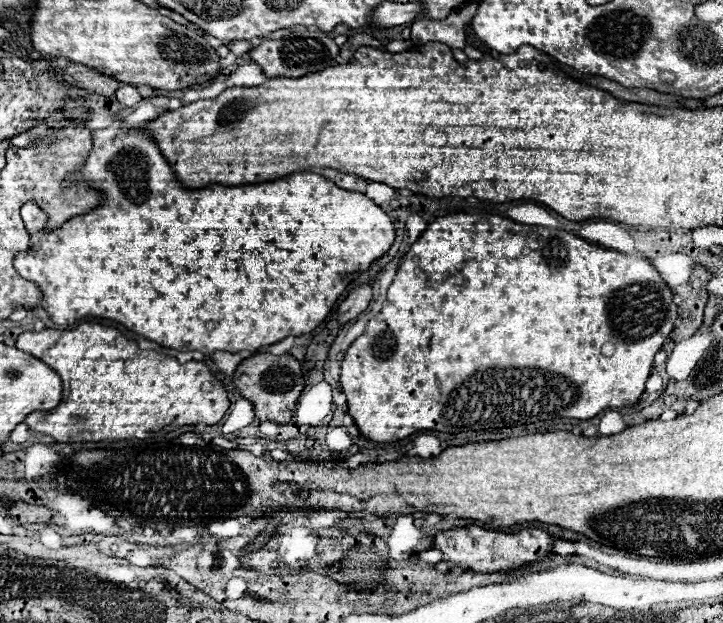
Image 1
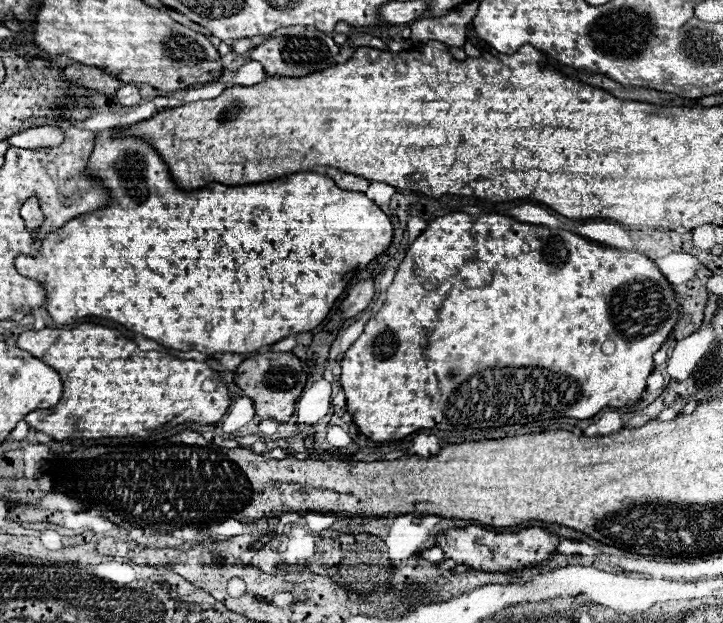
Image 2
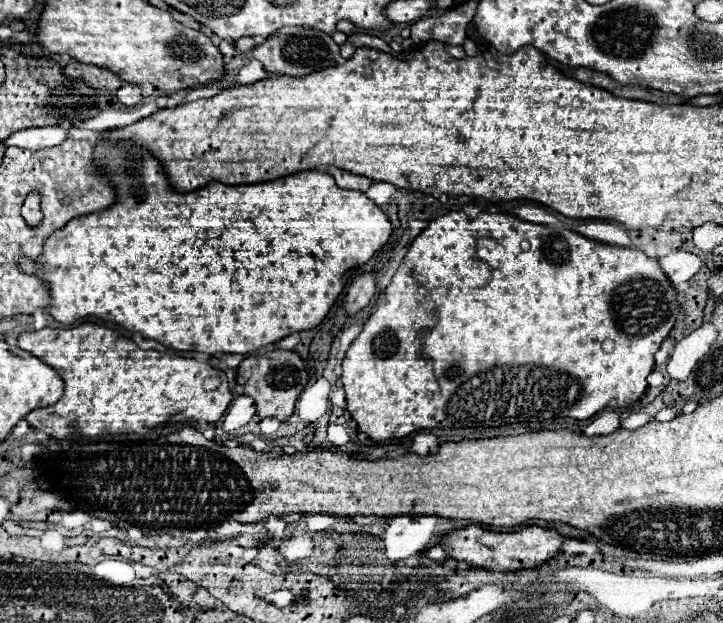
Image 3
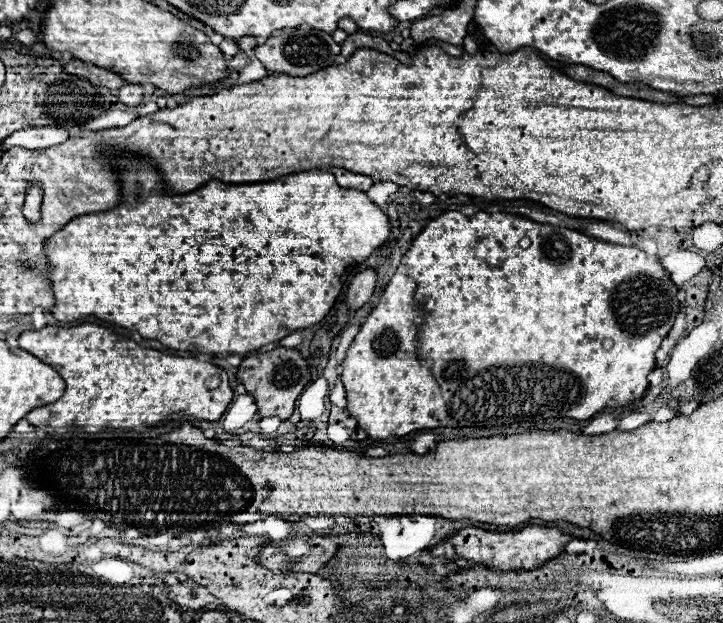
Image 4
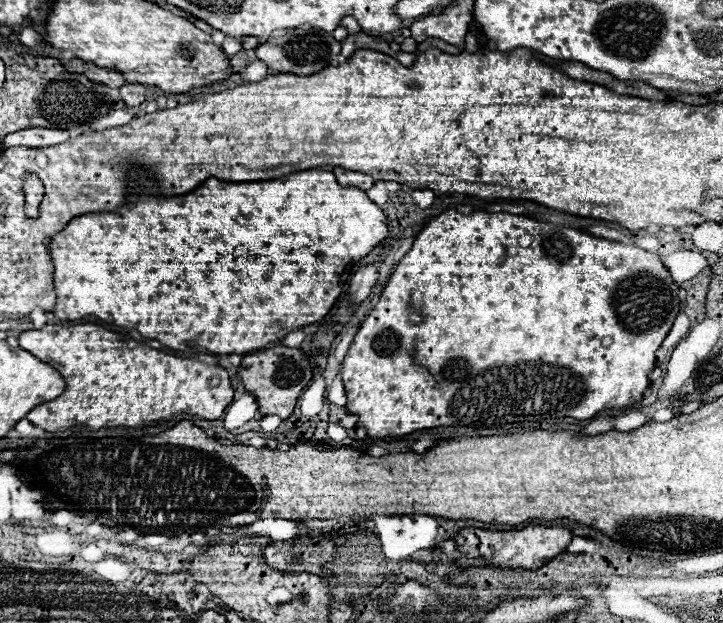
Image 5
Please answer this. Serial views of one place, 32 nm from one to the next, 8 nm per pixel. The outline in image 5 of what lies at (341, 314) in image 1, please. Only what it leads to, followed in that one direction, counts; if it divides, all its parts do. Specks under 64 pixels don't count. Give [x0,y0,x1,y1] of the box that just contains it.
[350,264,378,306]

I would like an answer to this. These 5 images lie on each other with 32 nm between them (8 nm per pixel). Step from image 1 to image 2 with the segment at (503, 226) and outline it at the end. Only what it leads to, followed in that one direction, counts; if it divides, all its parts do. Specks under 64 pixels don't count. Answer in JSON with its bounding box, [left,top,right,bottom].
[342,212,678,442]

